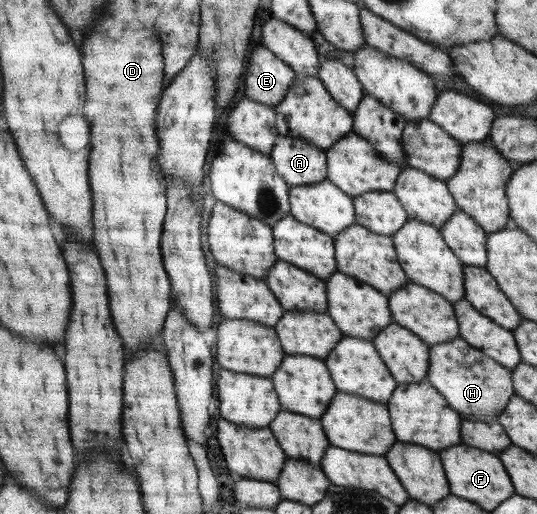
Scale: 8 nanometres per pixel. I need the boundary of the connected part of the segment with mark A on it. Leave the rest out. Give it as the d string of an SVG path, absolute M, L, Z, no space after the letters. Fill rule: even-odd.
M278 136L269 157L278 175L291 187L326 180L326 154L310 143Z

